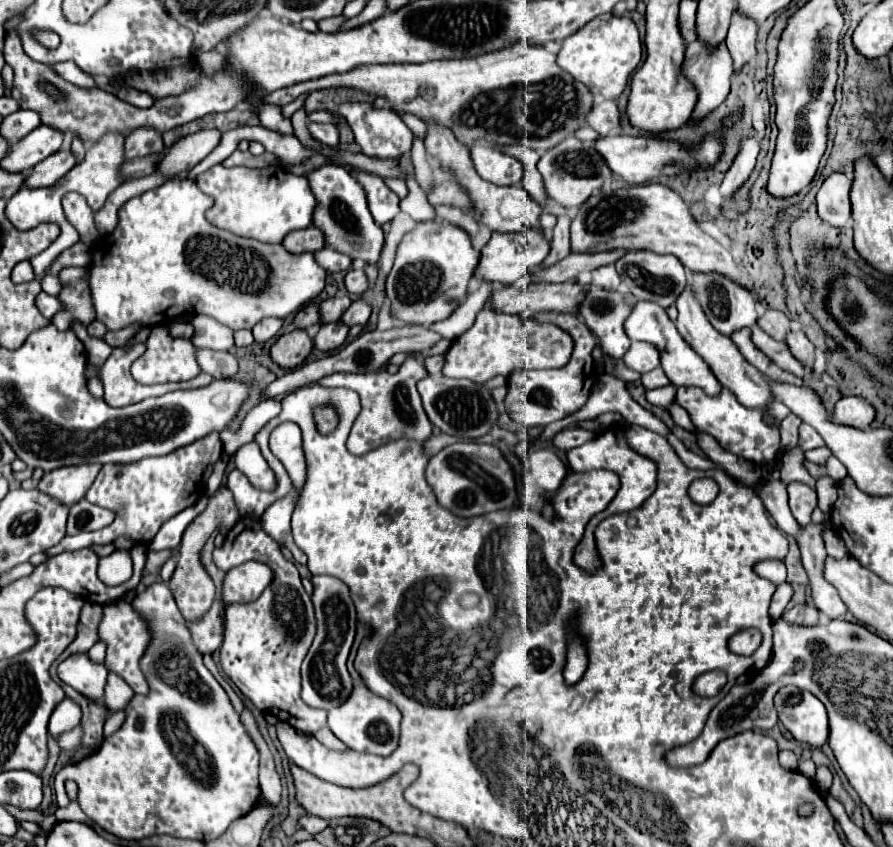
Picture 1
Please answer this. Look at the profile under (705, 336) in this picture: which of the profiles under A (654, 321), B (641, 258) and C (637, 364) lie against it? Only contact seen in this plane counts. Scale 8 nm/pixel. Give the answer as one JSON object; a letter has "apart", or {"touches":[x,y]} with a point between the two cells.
{"A":{"touches":[697,354]},"B":{"touches":[679,295]},"C":"apart"}

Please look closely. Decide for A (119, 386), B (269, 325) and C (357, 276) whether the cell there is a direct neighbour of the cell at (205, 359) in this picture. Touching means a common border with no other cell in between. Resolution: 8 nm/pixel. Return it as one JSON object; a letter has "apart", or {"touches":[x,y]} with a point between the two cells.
{"A":{"touches":[209,374]},"B":"apart","C":"apart"}

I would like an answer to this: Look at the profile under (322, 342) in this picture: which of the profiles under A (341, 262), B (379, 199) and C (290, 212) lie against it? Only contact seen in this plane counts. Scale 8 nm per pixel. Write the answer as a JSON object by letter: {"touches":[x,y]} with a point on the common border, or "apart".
{"A":"apart","B":"apart","C":"apart"}

